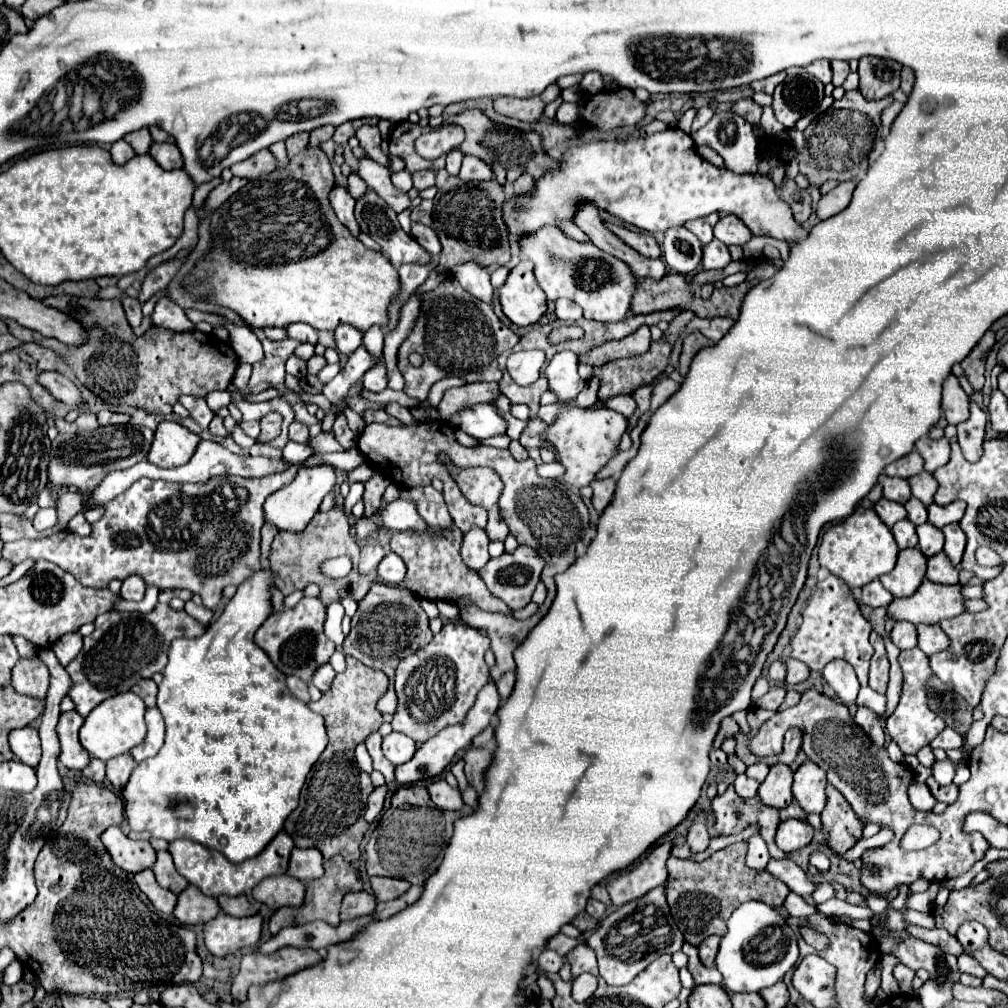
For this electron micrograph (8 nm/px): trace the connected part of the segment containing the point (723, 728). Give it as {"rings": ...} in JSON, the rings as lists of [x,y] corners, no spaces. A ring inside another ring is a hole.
{"rings":[[[724,718],[722,724],[720,724],[720,730],[718,730],[716,738],[714,738],[714,748],[720,748],[722,740],[728,738],[728,736],[734,736],[736,732],[738,732],[738,724],[732,718]]]}

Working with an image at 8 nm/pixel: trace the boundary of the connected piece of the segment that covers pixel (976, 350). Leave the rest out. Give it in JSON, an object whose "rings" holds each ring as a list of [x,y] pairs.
{"rings":[[[988,330],[982,336],[982,340],[972,348],[972,352],[962,360],[962,368],[966,372],[966,378],[976,392],[980,392],[984,386],[984,366],[986,366],[984,356],[990,352],[990,348],[994,344],[996,344],[996,336],[992,330]]]}

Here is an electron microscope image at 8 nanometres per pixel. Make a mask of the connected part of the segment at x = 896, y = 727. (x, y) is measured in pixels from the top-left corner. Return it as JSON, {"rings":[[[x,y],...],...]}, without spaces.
{"rings":[[[912,648],[912,650],[902,650],[900,656],[898,656],[898,664],[902,668],[902,676],[904,676],[904,682],[902,682],[902,696],[900,696],[900,702],[898,702],[898,708],[894,710],[894,714],[886,720],[886,732],[890,734],[890,738],[900,746],[900,750],[904,754],[916,754],[922,746],[930,744],[932,738],[936,738],[936,734],[940,734],[946,724],[944,720],[940,718],[938,720],[938,714],[930,710],[928,706],[928,690],[926,690],[926,684],[928,680],[932,678],[932,670],[930,670],[930,664],[928,664],[928,656],[924,652],[920,652],[920,648]]]}

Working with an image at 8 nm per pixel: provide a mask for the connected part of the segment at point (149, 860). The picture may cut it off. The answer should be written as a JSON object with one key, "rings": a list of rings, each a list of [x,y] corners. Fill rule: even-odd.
{"rings":[[[108,826],[100,838],[112,862],[126,874],[142,872],[156,862],[156,852],[148,840],[130,840],[118,826]]]}

